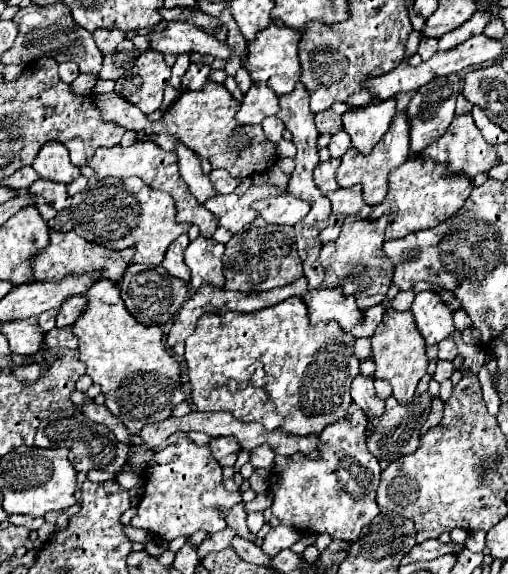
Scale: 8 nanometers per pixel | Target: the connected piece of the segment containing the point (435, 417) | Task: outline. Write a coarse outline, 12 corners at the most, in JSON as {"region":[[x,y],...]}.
{"region":[[432,400],[432,410],[422,432],[442,422],[442,400]]}

